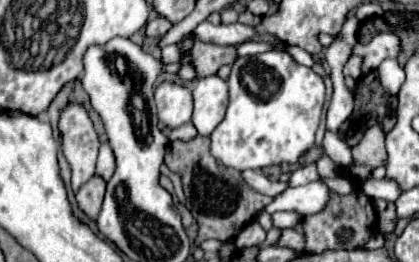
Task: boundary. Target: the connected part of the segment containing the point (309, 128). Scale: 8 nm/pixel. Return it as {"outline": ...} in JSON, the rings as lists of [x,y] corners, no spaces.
{"outline":[[[268,51],[252,57],[238,57],[232,65],[228,79],[230,103],[224,121],[210,133],[210,153],[216,161],[226,167],[244,169],[264,169],[280,163],[296,163],[314,145],[314,133],[322,119],[322,109],[326,101],[326,85],[320,75],[310,67],[304,67],[292,59],[286,51]]]}

